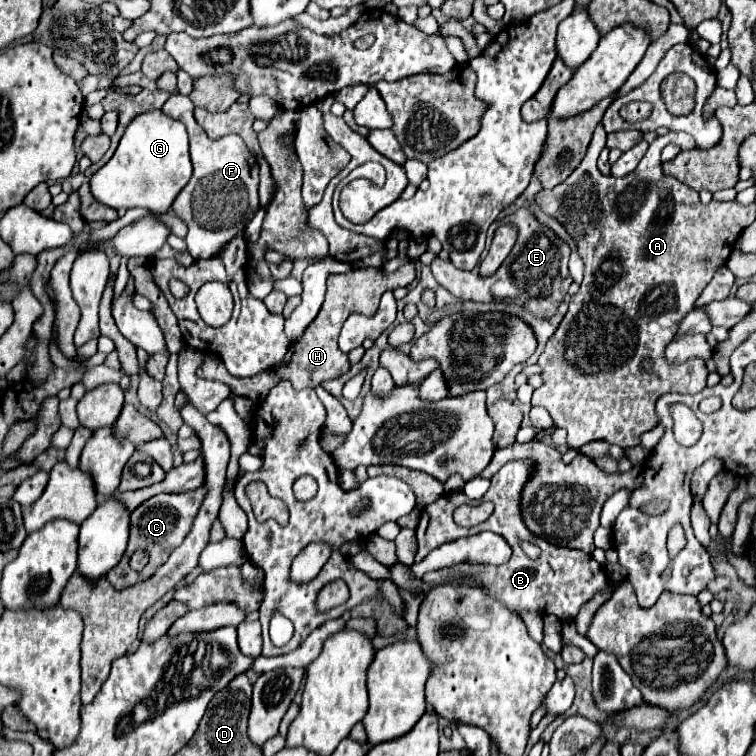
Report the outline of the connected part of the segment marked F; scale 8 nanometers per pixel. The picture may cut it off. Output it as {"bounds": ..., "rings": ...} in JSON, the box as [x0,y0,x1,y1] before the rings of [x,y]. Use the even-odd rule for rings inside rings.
{"bounds":[161,94,259,260],"rings":[[[171,94],[161,110],[171,118],[179,118],[187,126],[193,162],[193,176],[179,192],[171,208],[189,228],[189,254],[195,260],[215,258],[215,254],[219,254],[219,250],[223,250],[223,246],[227,246],[227,242],[235,238],[235,234],[241,234],[245,230],[245,222],[253,218],[259,210],[259,196],[255,196],[255,186],[259,184],[259,164],[239,136],[229,134],[211,140],[207,132],[199,126],[199,122],[195,122],[195,106],[189,96]]]}

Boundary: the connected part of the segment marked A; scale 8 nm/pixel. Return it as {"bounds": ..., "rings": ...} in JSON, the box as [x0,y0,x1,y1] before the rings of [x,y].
{"bounds":[531,124,755,448],"rings":[[[599,124],[599,126],[595,128],[593,140],[591,140],[591,144],[589,144],[589,148],[587,148],[587,154],[585,154],[583,162],[573,170],[573,174],[571,174],[565,182],[561,182],[559,186],[555,186],[555,188],[551,188],[551,190],[541,190],[541,192],[535,196],[535,204],[537,204],[543,212],[547,212],[549,216],[553,216],[561,226],[565,226],[565,230],[569,232],[569,236],[575,240],[577,250],[579,250],[579,254],[581,254],[581,258],[583,258],[583,262],[585,262],[585,266],[587,266],[585,280],[583,280],[579,292],[571,298],[571,306],[569,306],[565,318],[561,320],[561,324],[559,324],[559,328],[555,330],[555,334],[547,340],[547,344],[545,344],[545,348],[543,348],[539,360],[537,360],[537,364],[541,366],[543,386],[533,392],[533,400],[531,400],[533,406],[543,406],[543,408],[551,414],[553,424],[555,424],[557,428],[565,428],[565,430],[567,430],[567,446],[569,446],[569,448],[581,448],[583,444],[587,444],[587,442],[591,442],[591,440],[599,440],[599,438],[607,440],[609,444],[617,444],[617,446],[621,446],[621,448],[637,446],[637,444],[639,444],[639,436],[641,436],[643,432],[651,430],[651,428],[657,424],[655,400],[657,400],[661,394],[667,394],[667,392],[697,394],[697,392],[701,392],[701,390],[705,388],[705,380],[707,380],[707,374],[709,374],[705,362],[699,360],[699,358],[691,358],[691,360],[687,360],[685,364],[673,364],[673,366],[669,366],[667,360],[665,360],[665,346],[671,342],[671,338],[673,338],[673,334],[675,334],[675,330],[677,330],[681,318],[683,318],[689,310],[695,308],[695,302],[697,302],[697,298],[701,296],[703,288],[711,282],[711,278],[715,276],[715,272],[717,272],[721,266],[725,266],[725,262],[729,260],[729,256],[731,256],[731,252],[733,252],[733,244],[735,244],[735,240],[739,238],[741,230],[745,230],[745,226],[749,226],[749,224],[755,220],[755,204],[739,206],[735,200],[733,200],[733,202],[715,202],[715,200],[711,200],[707,206],[703,206],[701,200],[699,200],[699,194],[697,194],[695,190],[691,190],[689,186],[681,184],[679,180],[669,178],[669,176],[663,174],[661,158],[659,158],[663,146],[667,146],[667,144],[671,144],[671,142],[675,142],[675,144],[695,144],[695,140],[693,140],[689,134],[685,134],[685,132],[669,132],[669,134],[665,134],[665,136],[659,136],[659,138],[649,146],[649,150],[647,150],[647,154],[643,156],[639,168],[635,168],[635,172],[631,172],[631,174],[627,174],[627,176],[623,176],[623,178],[603,176],[603,174],[599,172],[599,168],[597,168],[597,156],[599,156],[599,150],[603,150],[603,142],[605,142],[605,140],[607,140],[607,132],[603,130],[603,124]]]}

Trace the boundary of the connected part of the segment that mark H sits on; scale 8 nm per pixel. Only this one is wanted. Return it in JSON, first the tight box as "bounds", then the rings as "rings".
{"bounds":[199,260,415,402],"rings":[[[407,260],[407,264],[403,264],[395,274],[383,274],[381,270],[375,270],[375,268],[353,268],[347,274],[329,274],[325,300],[317,318],[309,324],[305,334],[291,346],[291,352],[285,356],[285,360],[279,366],[275,366],[273,370],[267,370],[263,374],[251,376],[251,378],[235,378],[227,372],[227,368],[221,362],[217,362],[211,354],[207,354],[203,366],[199,368],[199,376],[225,382],[229,388],[233,388],[233,392],[237,396],[257,396],[257,402],[261,402],[265,398],[265,394],[269,392],[269,388],[275,386],[275,382],[279,382],[283,378],[291,380],[295,390],[303,390],[307,386],[315,388],[323,380],[337,378],[349,370],[349,360],[337,346],[337,338],[339,338],[341,326],[347,320],[347,316],[351,312],[373,316],[378,310],[379,298],[385,290],[409,286],[413,280],[415,280],[415,262],[413,260]]]}

